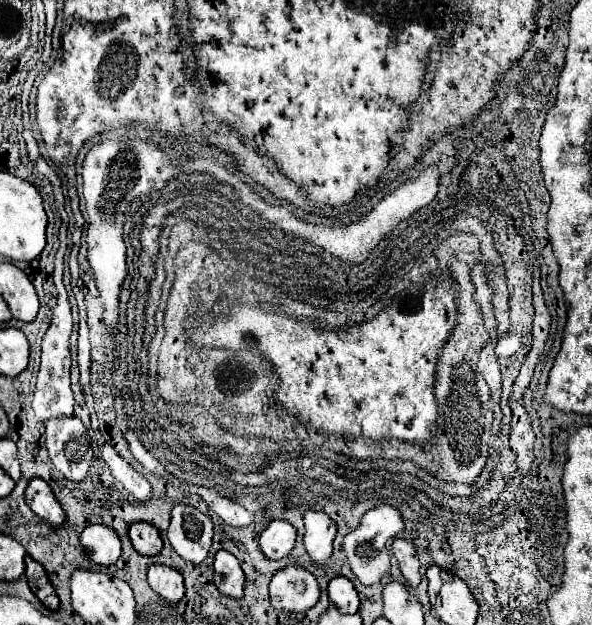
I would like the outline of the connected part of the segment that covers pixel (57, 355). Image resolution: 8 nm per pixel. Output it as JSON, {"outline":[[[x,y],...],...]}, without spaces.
{"outline":[[[63,249],[57,251],[55,255],[55,275],[53,281],[57,285],[59,297],[57,297],[57,307],[53,311],[53,321],[43,335],[41,343],[41,365],[39,365],[39,375],[37,375],[37,389],[33,395],[33,411],[39,421],[47,419],[65,419],[73,417],[73,405],[75,397],[71,391],[69,383],[69,367],[71,367],[71,353],[69,353],[69,337],[71,337],[71,327],[73,327],[73,317],[71,317],[71,307],[69,307],[69,297],[63,287]]]}

